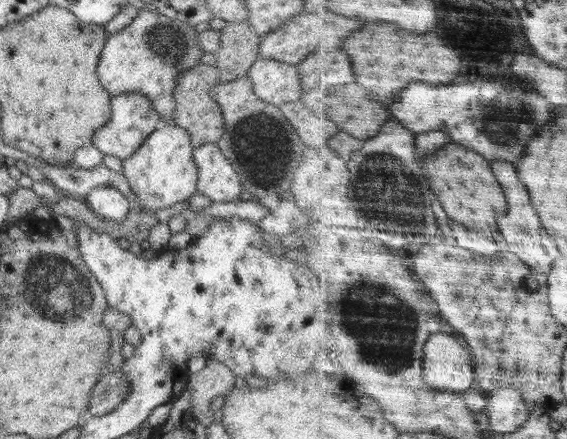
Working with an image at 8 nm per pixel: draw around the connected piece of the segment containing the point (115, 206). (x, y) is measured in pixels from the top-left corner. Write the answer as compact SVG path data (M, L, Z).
M111 187L91 189L85 196L88 207L105 220L123 222L131 208L131 201Z

